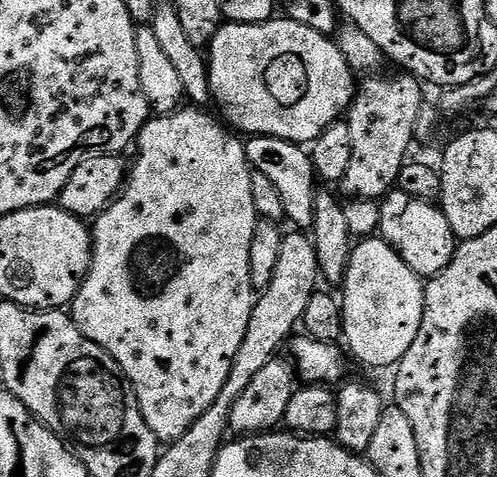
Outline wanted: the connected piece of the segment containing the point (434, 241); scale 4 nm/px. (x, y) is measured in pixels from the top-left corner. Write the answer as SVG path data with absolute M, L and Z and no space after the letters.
M398 189L385 195L380 203L379 238L390 244L394 253L410 265L412 272L421 277L431 277L442 273L446 265L454 257L458 246L455 233L450 229L450 221L446 221L446 213L436 203L418 201L418 197L410 197Z

